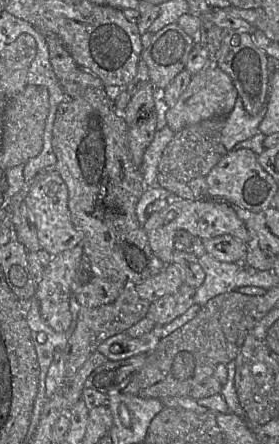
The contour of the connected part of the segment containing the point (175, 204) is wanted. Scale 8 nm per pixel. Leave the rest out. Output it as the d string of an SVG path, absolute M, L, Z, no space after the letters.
M173 197L166 208L148 216L143 229L148 236L153 254L166 264L173 263L175 235L181 229L201 239L231 235L248 246L257 246L252 243L251 235L245 223L236 214L234 207L226 201L211 198L189 201Z

